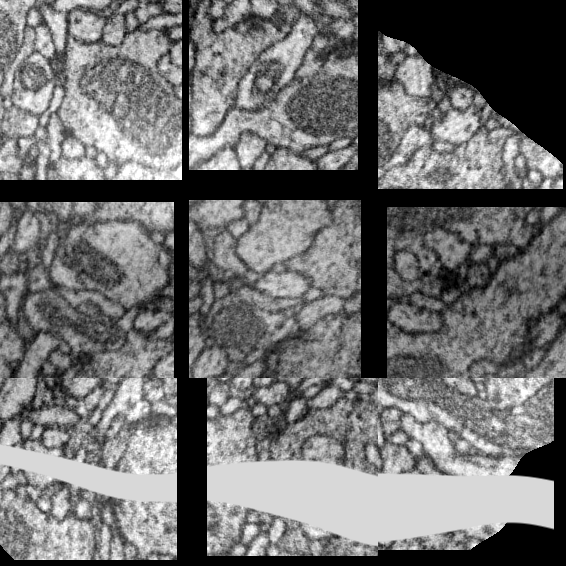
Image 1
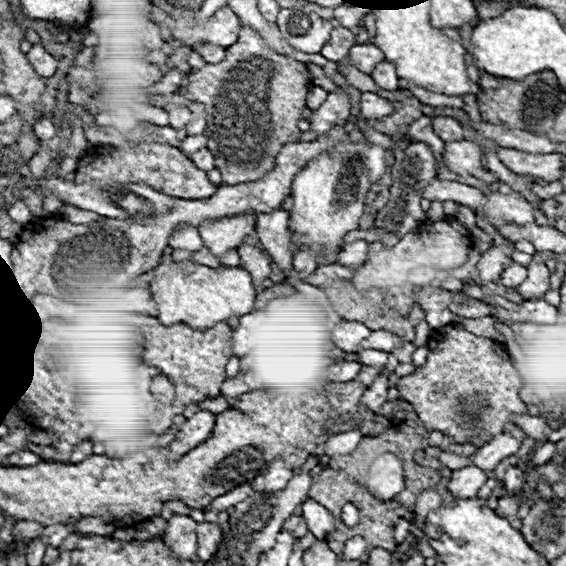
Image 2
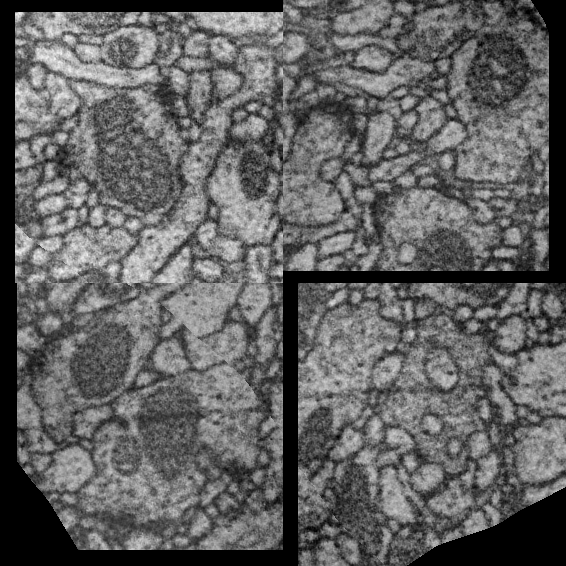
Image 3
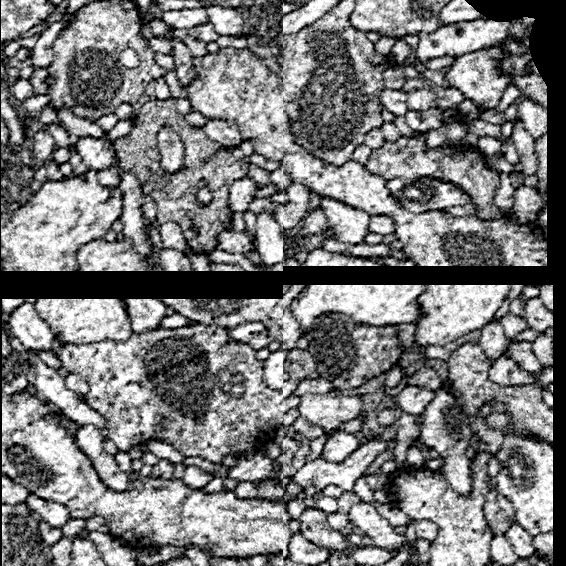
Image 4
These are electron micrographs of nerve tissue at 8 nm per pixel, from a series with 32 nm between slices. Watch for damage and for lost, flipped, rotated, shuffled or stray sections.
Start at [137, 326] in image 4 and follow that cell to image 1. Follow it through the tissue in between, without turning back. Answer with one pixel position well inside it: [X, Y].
[333, 162]

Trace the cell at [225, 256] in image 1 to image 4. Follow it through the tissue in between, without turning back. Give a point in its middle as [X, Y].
[315, 223]

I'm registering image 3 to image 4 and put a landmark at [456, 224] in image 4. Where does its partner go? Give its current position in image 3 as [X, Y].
[104, 326]

